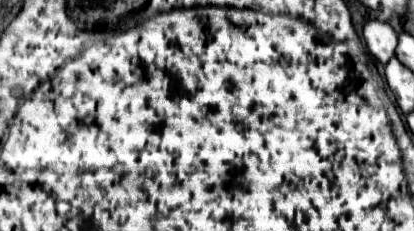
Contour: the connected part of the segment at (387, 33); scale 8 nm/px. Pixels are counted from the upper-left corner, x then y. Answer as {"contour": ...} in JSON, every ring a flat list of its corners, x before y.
{"contour":[[373,18,367,20,363,26,363,38,367,42,369,52,381,62,385,64,391,56,395,56,395,46,397,46,397,32,393,30,393,26,385,20]]}

